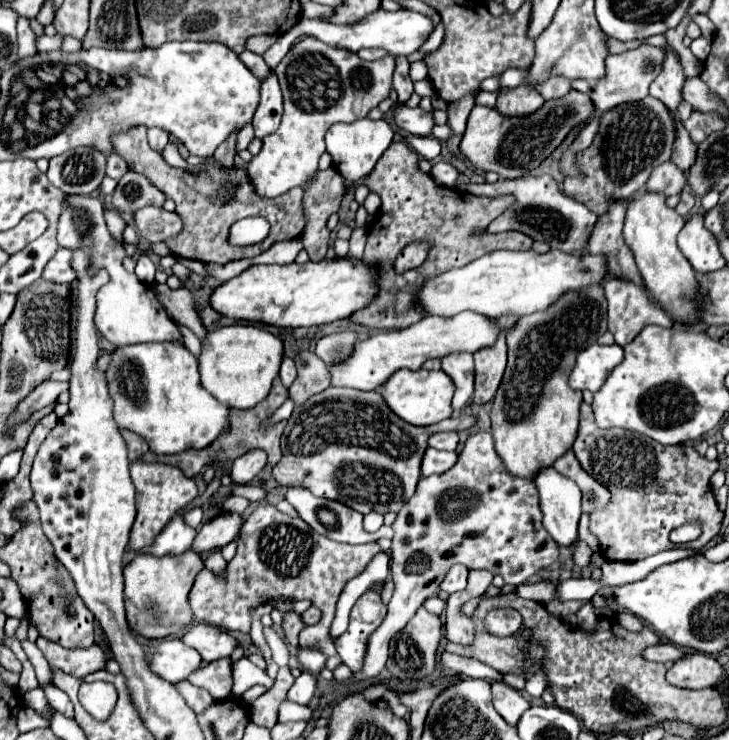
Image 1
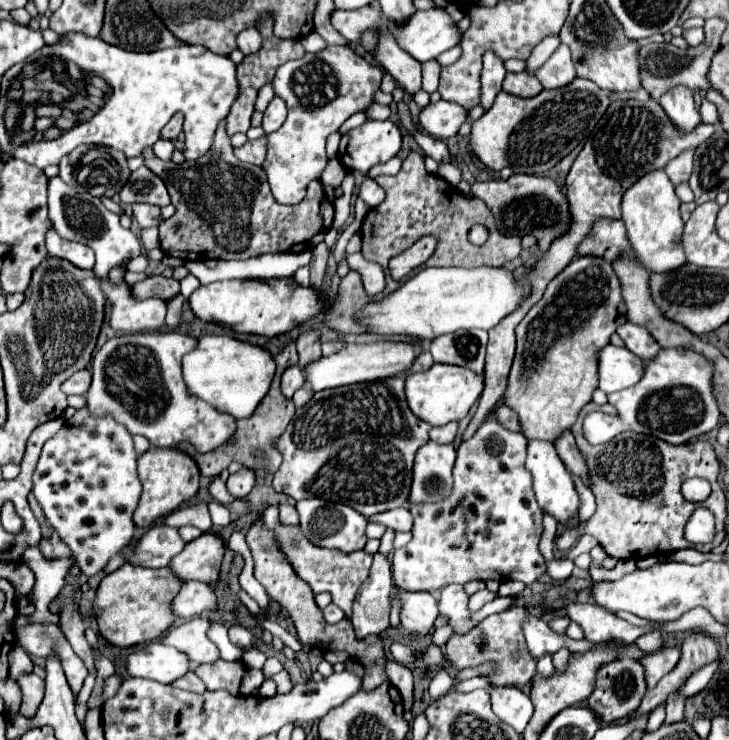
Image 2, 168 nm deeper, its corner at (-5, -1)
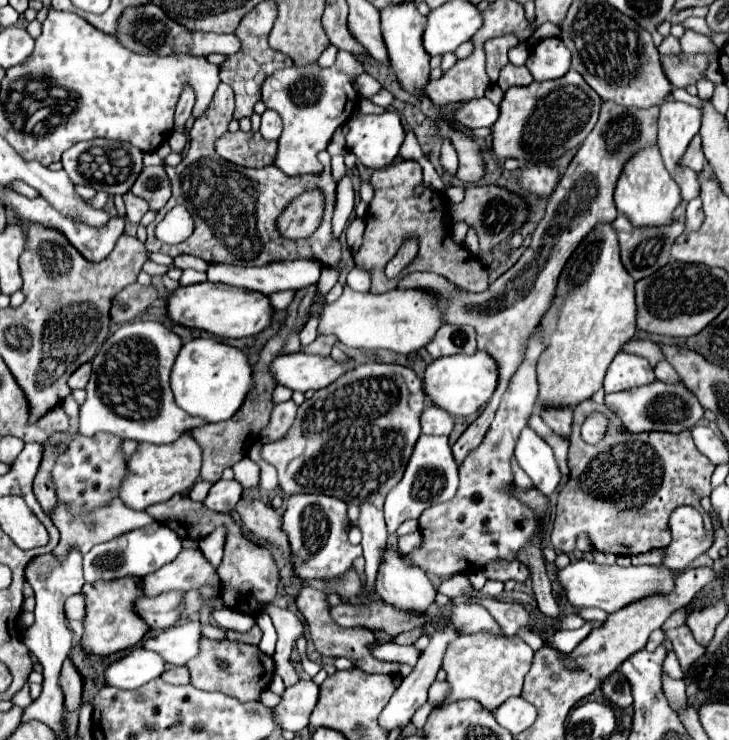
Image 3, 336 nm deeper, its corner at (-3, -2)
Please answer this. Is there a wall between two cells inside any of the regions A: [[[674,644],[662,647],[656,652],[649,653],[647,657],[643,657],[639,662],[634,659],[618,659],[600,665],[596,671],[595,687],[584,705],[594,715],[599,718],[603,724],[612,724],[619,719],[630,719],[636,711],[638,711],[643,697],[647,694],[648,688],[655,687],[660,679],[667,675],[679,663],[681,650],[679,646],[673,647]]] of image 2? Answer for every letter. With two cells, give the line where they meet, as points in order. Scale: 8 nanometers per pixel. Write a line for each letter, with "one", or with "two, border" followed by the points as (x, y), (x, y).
A: two, border (637, 662), (644, 668), (644, 677), (648, 687)

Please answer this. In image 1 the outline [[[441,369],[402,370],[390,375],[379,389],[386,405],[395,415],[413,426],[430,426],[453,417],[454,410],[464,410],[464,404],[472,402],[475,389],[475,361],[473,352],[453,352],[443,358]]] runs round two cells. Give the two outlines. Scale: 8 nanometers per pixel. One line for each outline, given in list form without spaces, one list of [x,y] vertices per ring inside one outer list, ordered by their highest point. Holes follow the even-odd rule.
[[[453,352],[439,360],[441,361],[441,370],[444,370],[454,381],[453,409],[464,410],[466,400],[468,400],[468,404],[472,402],[475,389],[473,352]]]
[[[419,369],[402,370],[390,375],[384,386],[379,389],[386,405],[395,415],[413,426],[430,426],[446,418],[453,417],[453,396],[455,394],[454,381],[444,370]]]

